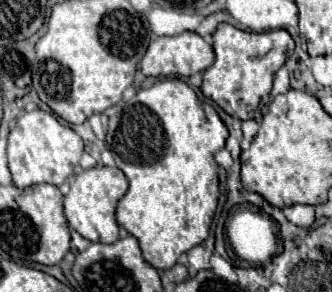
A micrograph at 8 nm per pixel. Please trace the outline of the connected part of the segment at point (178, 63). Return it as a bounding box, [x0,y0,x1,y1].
[140,32,214,78]

